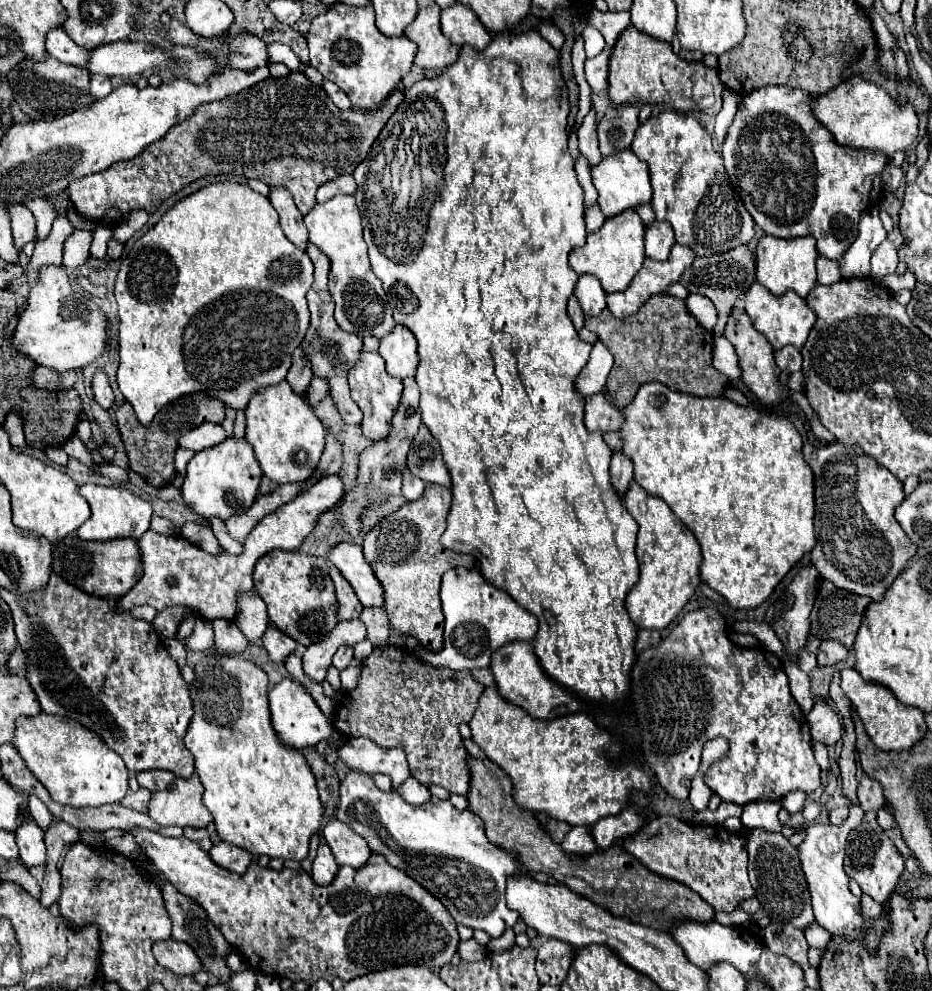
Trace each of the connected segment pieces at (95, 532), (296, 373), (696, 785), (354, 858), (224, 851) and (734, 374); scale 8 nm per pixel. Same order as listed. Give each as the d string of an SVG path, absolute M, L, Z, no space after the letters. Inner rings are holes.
M82 484L80 494L88 500L92 508L92 516L78 528L80 540L114 540L114 538L140 538L150 528L152 506L148 500L138 498L134 492L116 486L98 486L98 484Z
M296 350L294 352L292 366L288 370L286 380L288 380L288 384L292 386L292 390L296 394L304 394L308 390L310 380L312 380L312 370L310 370L310 362L302 360L302 350Z
M694 778L692 790L690 790L690 802L694 810L704 810L708 806L710 796L712 796L712 790L702 782L702 778Z
M332 818L324 830L324 840L332 848L332 854L338 862L338 866L352 866L352 868L362 868L364 862L370 858L370 848L366 840L362 840L350 826L344 822Z
M228 842L214 844L210 848L210 856L218 866L222 866L226 870L232 870L236 874L242 874L242 870L246 870L248 864L252 862L252 854L248 850L232 846Z
M724 336L714 338L714 368L724 376L728 376L730 382L738 382L742 376L736 350Z

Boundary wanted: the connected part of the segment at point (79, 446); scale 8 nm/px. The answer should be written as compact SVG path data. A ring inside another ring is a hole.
M72 434L72 436L62 444L62 448L64 448L64 452L66 452L70 458L76 458L78 462L82 462L82 464L86 464L86 466L92 466L92 456L90 456L86 444L84 444L76 434Z

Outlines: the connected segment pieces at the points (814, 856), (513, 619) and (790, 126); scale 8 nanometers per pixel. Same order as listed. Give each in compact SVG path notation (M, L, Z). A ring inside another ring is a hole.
M850 806L850 816L844 820L842 826L824 826L824 824L808 826L806 836L804 836L802 844L798 846L798 858L800 858L800 864L802 864L806 882L808 882L808 892L812 898L816 922L820 926L824 926L832 936L836 936L836 934L846 934L848 938L862 936L866 942L866 948L870 952L874 952L874 950L878 950L878 940L882 938L882 934L888 928L888 918L886 918L886 914L882 914L876 920L862 918L860 900L850 894L848 876L842 868L846 838L850 834L850 830L854 830L858 826L862 816L864 816L864 810L860 806Z
M452 568L442 578L442 610L446 616L444 624L444 646L438 652L416 648L414 636L400 634L404 646L416 652L424 662L434 668L450 670L474 670L488 668L492 654L514 640L532 640L538 632L538 618L522 608L508 592L492 586L478 568Z
M782 84L762 86L742 96L742 106L738 108L732 126L722 144L722 160L728 178L736 192L740 194L746 210L754 222L772 236L796 238L814 236L818 240L820 256L828 260L838 260L840 254L858 236L860 214L870 206L872 196L882 194L882 172L888 164L884 152L872 152L862 148L848 148L834 140L832 132L824 128L812 114L810 102L816 96Z

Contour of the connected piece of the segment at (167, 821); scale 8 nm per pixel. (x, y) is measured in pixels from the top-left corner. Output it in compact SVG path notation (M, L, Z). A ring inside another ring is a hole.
M194 772L190 778L176 778L166 790L154 792L148 802L148 816L158 826L206 828L212 814L202 804L202 784Z

